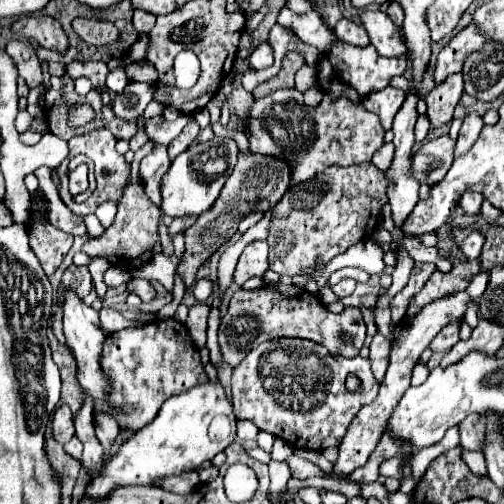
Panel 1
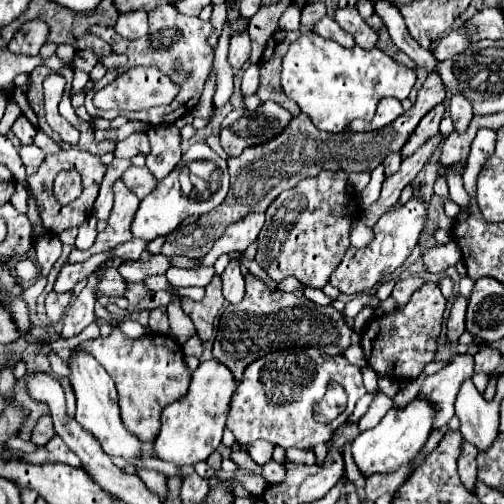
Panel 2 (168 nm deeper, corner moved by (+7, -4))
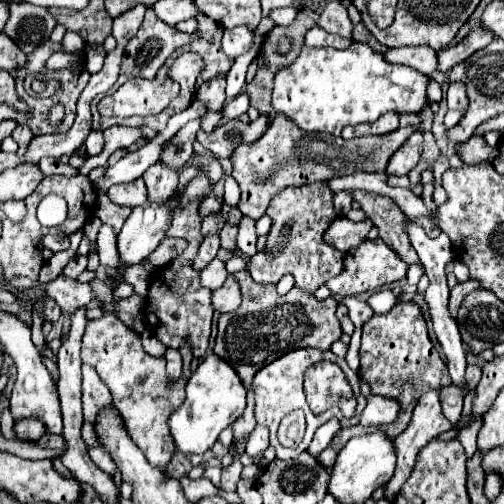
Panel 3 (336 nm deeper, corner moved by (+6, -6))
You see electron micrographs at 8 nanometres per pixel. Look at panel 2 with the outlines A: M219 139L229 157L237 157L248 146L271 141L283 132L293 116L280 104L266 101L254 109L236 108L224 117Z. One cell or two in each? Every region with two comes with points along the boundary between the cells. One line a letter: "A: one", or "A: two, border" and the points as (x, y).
A: one

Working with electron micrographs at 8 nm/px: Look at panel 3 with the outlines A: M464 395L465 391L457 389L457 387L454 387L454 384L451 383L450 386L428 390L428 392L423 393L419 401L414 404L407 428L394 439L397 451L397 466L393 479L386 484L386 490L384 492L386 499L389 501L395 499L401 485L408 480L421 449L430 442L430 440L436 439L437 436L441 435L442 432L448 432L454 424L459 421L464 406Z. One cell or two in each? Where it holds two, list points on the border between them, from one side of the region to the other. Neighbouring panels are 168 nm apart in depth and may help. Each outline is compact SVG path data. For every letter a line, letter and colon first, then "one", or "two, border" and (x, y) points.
A: two, border (440, 388), (442, 412), (453, 425)

